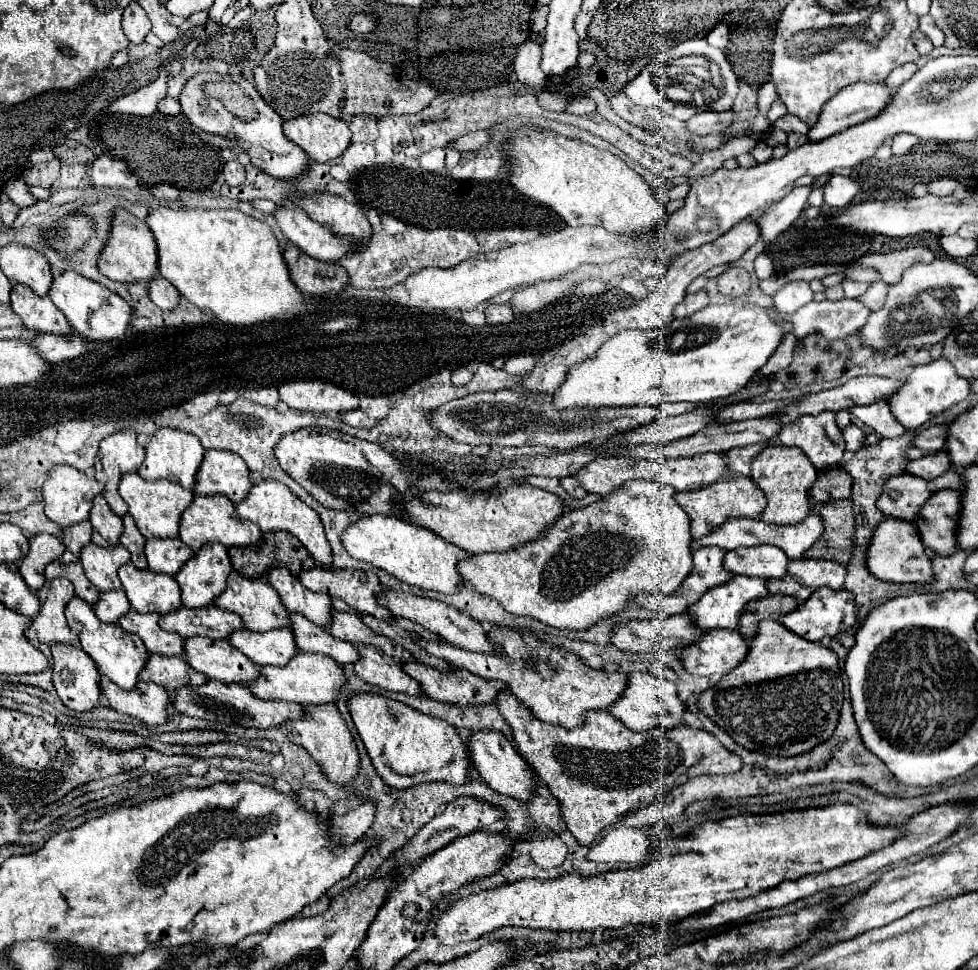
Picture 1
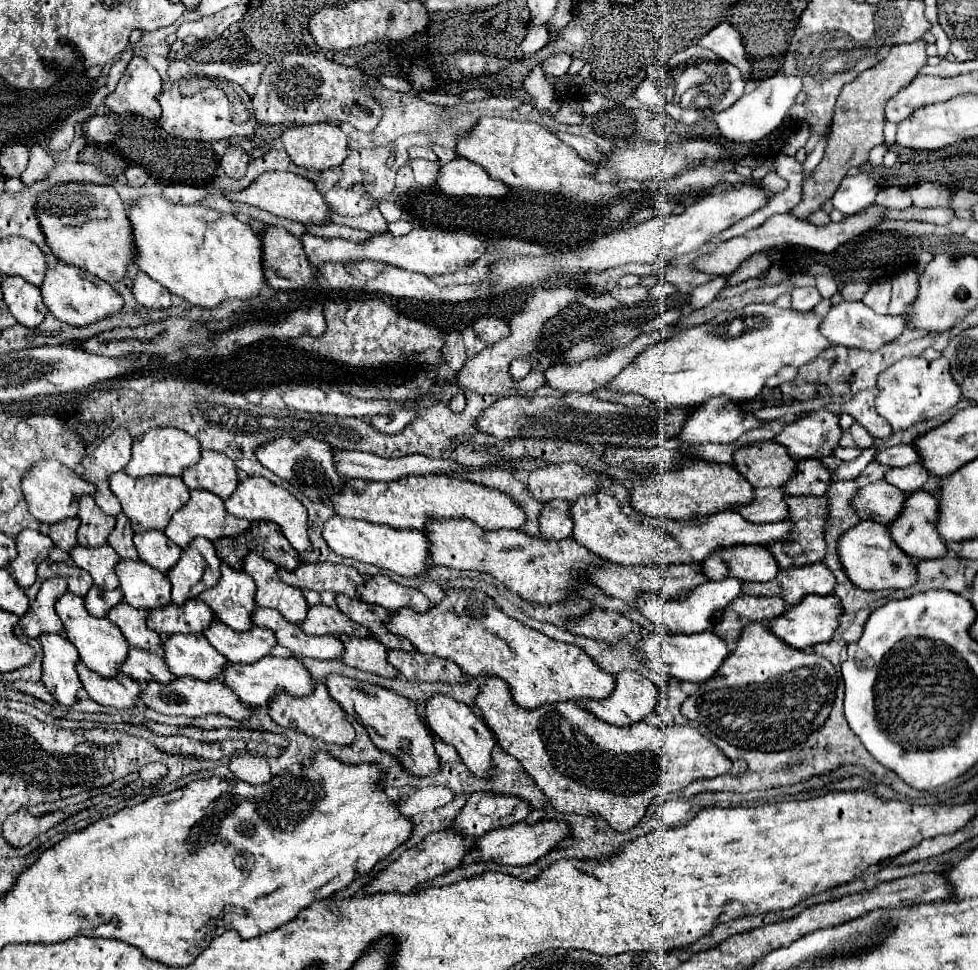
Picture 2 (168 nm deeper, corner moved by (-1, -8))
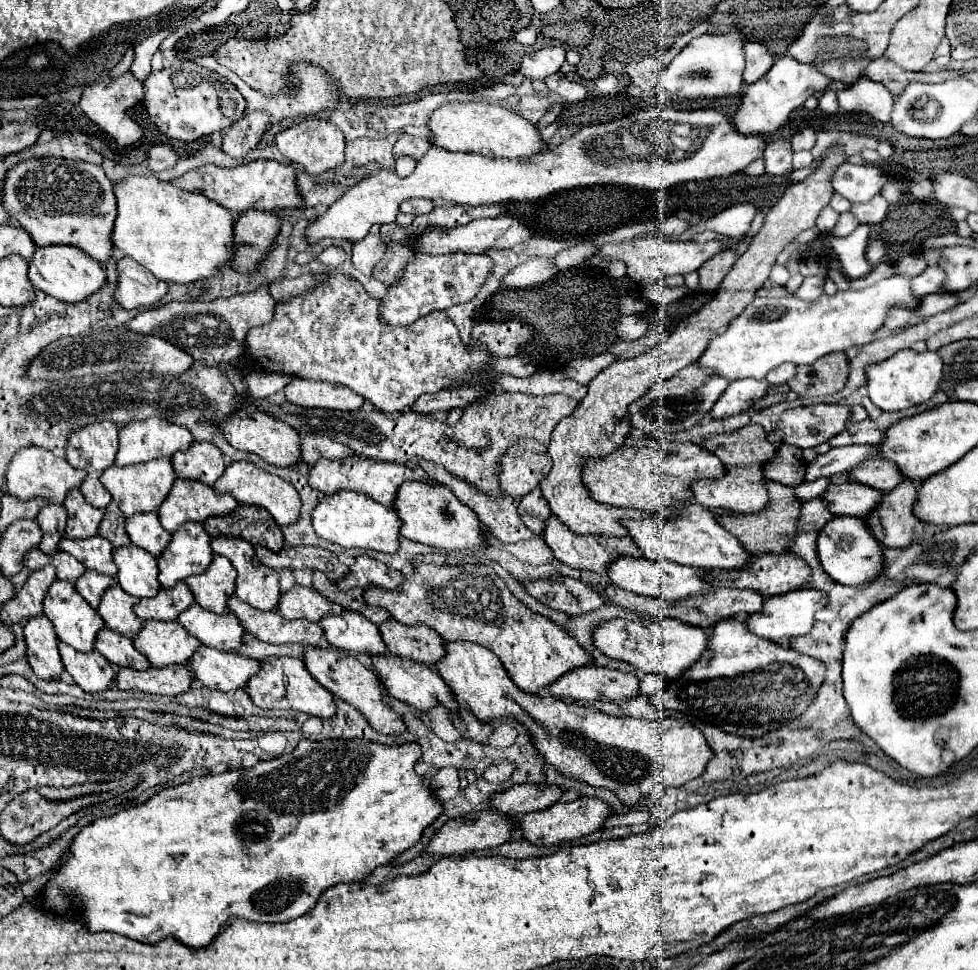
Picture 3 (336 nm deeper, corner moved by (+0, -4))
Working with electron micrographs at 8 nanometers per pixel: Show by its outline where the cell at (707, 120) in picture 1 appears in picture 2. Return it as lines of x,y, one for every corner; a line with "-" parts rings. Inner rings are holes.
778,72
770,78
764,78
750,94
744,94
728,110
714,116
720,134
732,142
758,142
766,138
770,132
774,132
784,122
800,90
802,90
802,80
798,76

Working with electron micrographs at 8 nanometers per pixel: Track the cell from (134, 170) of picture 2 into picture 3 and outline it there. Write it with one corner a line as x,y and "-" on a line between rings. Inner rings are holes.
153,146
147,152
147,168
151,172
163,172
171,166
175,166
177,154
169,146

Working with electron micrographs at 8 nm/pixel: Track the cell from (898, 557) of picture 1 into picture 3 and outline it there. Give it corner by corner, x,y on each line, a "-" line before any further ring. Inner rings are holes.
835,516
819,532
817,552
819,552
823,570
835,582
845,584
845,586
865,586
869,582
875,582
881,576
881,572
885,570
883,546
877,542
877,538
873,538
873,532
867,530
867,522
863,518

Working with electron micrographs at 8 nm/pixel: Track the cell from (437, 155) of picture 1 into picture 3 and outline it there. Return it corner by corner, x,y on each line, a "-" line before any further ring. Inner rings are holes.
401,134
399,140
395,142
393,146
393,154
395,156
413,156
415,160
421,158
425,154
425,150
429,150
431,144
425,140
425,138
415,138
415,136
409,136
409,134

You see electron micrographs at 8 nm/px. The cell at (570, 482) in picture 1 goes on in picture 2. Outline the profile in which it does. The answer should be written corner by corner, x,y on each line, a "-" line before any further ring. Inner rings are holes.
550,500
542,506
540,516
540,534
544,540
564,540
570,538
574,522
566,518
566,500

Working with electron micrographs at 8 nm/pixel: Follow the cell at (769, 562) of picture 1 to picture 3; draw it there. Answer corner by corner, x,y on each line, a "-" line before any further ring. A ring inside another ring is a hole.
685,504
685,510
673,520
667,520
665,516
661,520
659,516
651,520
629,520
625,522
625,526
649,560
671,560
681,566
697,566
703,570
735,570
745,566
749,558
753,558
753,554
745,550
745,546
741,546
741,542
719,522
715,522
713,516
705,508
701,508
701,504

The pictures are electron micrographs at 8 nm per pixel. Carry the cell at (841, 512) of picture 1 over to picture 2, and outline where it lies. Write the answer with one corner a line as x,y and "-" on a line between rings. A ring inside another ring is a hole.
786,496
786,504
788,504
788,520
794,522
794,530
786,538
772,542
766,548
772,552
772,556
780,568
784,568
784,566
806,566
806,564
822,562
822,554
826,554
826,546
824,546
826,542
822,538
824,520
826,520
826,500
816,498
816,496
808,496
808,498

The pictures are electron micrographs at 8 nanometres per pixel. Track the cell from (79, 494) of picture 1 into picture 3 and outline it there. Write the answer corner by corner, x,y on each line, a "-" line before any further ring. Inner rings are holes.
23,448
19,450
7,470
7,486
9,492
19,498
19,500
29,500
29,498
45,498
47,502
53,504
63,504
65,496
71,488
79,488
81,482
85,480
85,470
77,470
73,468
63,456
55,456
53,452
45,450
45,448

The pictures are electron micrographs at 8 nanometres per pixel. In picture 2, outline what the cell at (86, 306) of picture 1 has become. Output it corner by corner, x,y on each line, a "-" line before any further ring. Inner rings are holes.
56,260
54,268
46,270
40,292
42,292
42,300
46,308
58,320
72,324
72,326
88,326
90,322
96,322
98,318
106,318
106,314
114,314
124,306
122,296
110,284
106,284
104,280
96,278
94,274
86,270
80,270
60,260

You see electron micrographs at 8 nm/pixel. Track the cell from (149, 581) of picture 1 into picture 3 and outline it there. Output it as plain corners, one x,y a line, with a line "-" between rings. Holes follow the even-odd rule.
123,546
113,550
113,562
119,568
117,580
119,586
137,598
153,598
157,596
161,584
157,582
157,560
141,550
139,546

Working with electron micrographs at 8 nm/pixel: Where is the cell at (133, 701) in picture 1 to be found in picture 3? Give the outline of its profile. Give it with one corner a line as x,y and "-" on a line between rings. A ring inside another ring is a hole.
59,642
59,654
65,664
65,670
75,678
77,686
85,692
105,692
113,688
115,684
115,670
103,658
97,654
97,650
91,650
87,654

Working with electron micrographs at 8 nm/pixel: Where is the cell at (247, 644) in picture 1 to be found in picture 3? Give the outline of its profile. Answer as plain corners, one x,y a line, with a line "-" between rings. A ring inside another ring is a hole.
193,604
179,614
179,622
191,636
215,650
235,652
245,642
245,626
241,626
241,622
231,612
215,614
201,608
199,604

